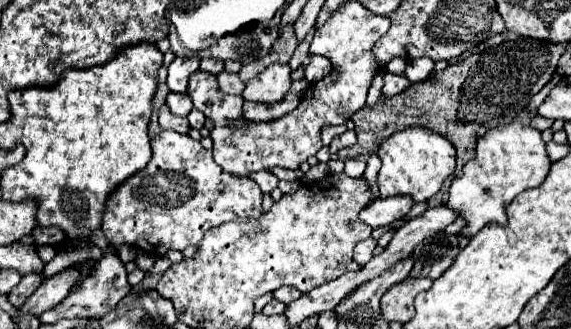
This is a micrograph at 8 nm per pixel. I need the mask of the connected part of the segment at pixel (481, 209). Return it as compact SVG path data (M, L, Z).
M520 123L496 125L484 137L478 139L476 157L464 165L464 175L456 177L450 185L448 207L458 213L466 225L460 229L460 237L472 239L486 223L506 223L506 205L526 189L542 185L548 177L552 161L546 155L546 145L540 131L522 127Z

